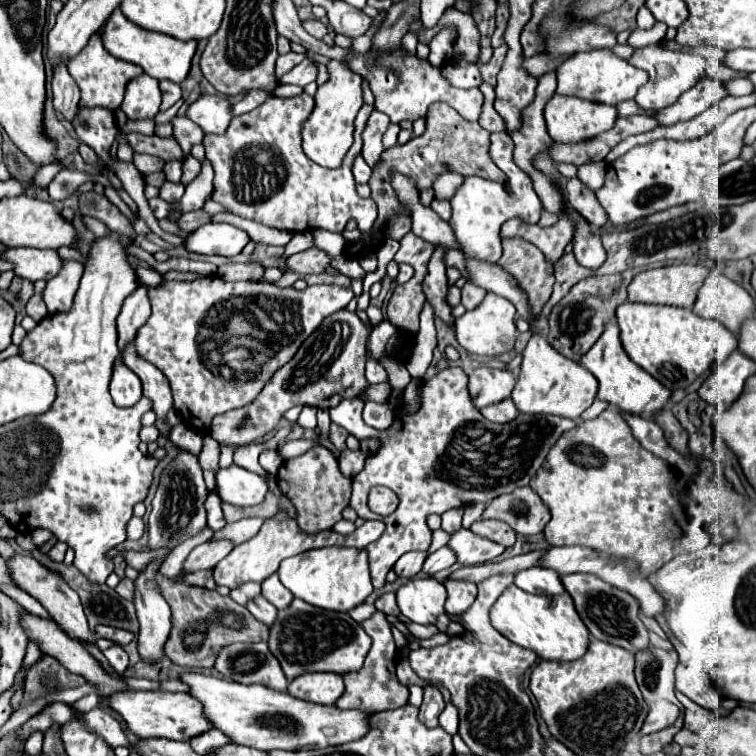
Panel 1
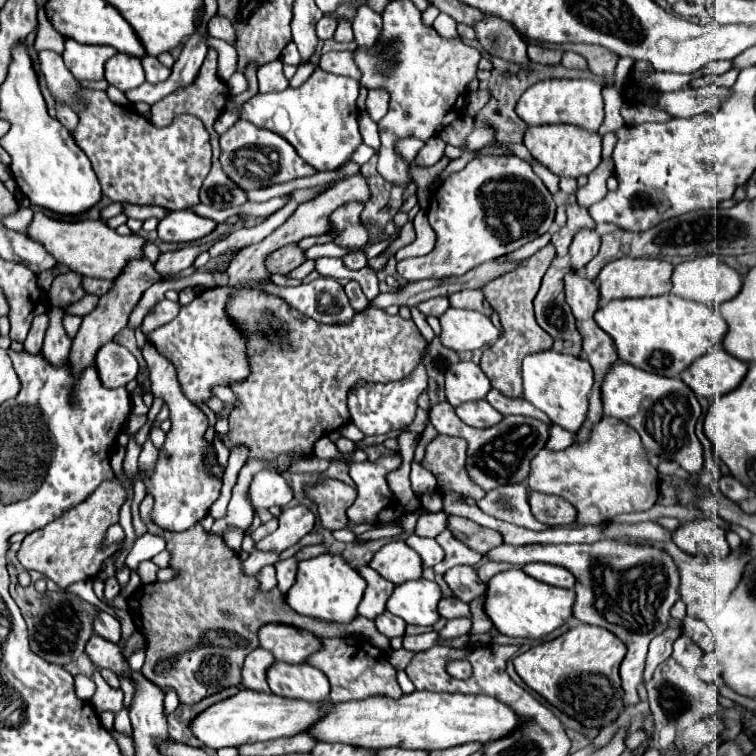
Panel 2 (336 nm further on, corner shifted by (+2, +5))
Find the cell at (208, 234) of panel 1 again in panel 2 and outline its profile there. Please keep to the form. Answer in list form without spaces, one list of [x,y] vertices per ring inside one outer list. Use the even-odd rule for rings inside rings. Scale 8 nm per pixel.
[[[193,210],[169,212],[157,226],[163,242],[193,242],[215,230],[215,222],[197,216]]]

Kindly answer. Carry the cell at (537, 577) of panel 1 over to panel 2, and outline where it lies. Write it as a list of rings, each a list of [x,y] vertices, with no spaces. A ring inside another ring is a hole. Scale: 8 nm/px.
[[[525,564],[523,570],[535,578],[535,580],[541,580],[541,582],[547,582],[551,586],[559,586],[559,588],[573,588],[575,584],[575,576],[563,568],[563,566],[553,566],[553,564]]]

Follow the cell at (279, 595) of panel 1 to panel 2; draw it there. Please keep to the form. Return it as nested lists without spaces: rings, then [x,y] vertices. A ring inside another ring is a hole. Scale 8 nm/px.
[[[287,558],[287,560],[281,560],[281,562],[277,562],[275,564],[275,568],[277,568],[277,580],[279,580],[279,584],[277,584],[277,588],[285,594],[289,588],[291,588],[291,584],[295,582],[295,574],[297,574],[297,558]]]

